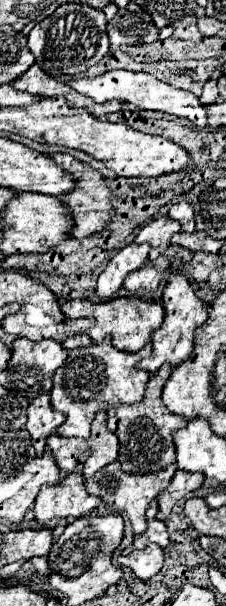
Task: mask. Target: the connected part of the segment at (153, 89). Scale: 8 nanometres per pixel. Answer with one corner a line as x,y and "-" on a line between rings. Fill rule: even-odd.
112,70
104,72
102,76
96,78
64,78
64,82
74,88
76,92
92,98
94,102
102,104
108,100
120,100
120,102
130,102
140,110
156,110
156,112
166,112
178,118
186,118
194,122
196,126
204,128
206,126
206,106
200,104
200,100
188,92
188,90
178,90
170,84
160,82
158,78
144,74
144,72
128,72
128,70

